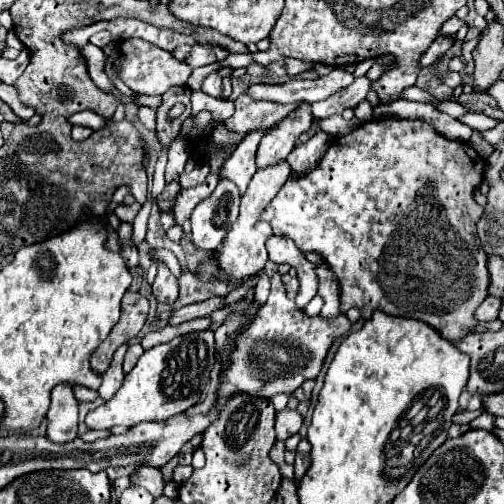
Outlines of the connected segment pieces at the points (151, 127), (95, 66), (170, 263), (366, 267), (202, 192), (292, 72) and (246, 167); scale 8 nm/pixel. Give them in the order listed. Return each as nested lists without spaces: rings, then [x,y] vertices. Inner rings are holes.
[[[140,108],[138,110],[138,120],[144,124],[144,128],[148,128],[148,132],[156,134],[156,112],[152,108]]]
[[[86,44],[80,52],[82,52],[82,58],[86,58],[86,64],[88,64],[88,72],[90,72],[92,82],[100,90],[104,90],[106,94],[114,94],[116,86],[114,86],[114,82],[106,74],[106,60],[108,60],[108,56],[102,52],[102,48],[92,46],[92,44]]]
[[[152,249],[151,257],[153,261],[160,260],[165,261],[169,269],[171,270],[172,274],[176,277],[180,277],[182,274],[181,266],[175,257],[175,255],[166,249]]]
[[[382,118],[382,120],[370,120],[366,124],[360,124],[350,134],[340,136],[332,142],[332,146],[326,150],[322,160],[310,174],[290,174],[286,184],[278,190],[274,200],[264,208],[262,220],[266,220],[276,236],[288,236],[296,242],[296,246],[302,252],[316,252],[322,256],[322,260],[330,266],[330,270],[336,274],[340,282],[340,310],[348,312],[352,306],[362,312],[362,318],[368,320],[374,310],[384,310],[392,316],[406,316],[416,318],[432,328],[436,328],[446,340],[460,342],[466,334],[474,330],[478,320],[474,320],[474,312],[482,300],[488,296],[490,286],[490,274],[488,274],[488,254],[482,252],[482,246],[478,244],[476,234],[476,222],[482,218],[484,208],[474,200],[474,190],[484,178],[484,158],[466,142],[448,140],[442,134],[438,134],[430,124],[422,120],[396,120],[396,118]],[[466,220],[474,220],[474,226],[466,224]]]
[[[210,174],[204,184],[180,190],[180,194],[178,194],[178,198],[176,198],[176,202],[174,202],[172,210],[170,210],[178,226],[184,224],[184,220],[192,214],[194,206],[196,206],[200,200],[204,200],[204,198],[212,194],[214,188],[216,188],[216,184],[218,184],[218,176],[212,176],[212,174]]]
[[[286,58],[284,62],[287,74],[289,76],[295,76],[304,72],[308,72],[312,69],[312,63],[308,61],[302,61],[294,58]]]
[[[254,128],[254,132],[248,132],[244,136],[244,140],[238,144],[238,148],[234,150],[234,154],[222,166],[220,174],[234,180],[236,186],[240,188],[240,192],[246,190],[250,178],[256,172],[254,156],[256,156],[256,150],[258,150],[262,136],[264,136],[264,130],[260,130],[260,128]]]

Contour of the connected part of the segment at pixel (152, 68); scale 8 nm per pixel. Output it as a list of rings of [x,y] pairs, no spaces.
[[[128,38],[116,42],[116,52],[122,58],[122,66],[118,70],[118,78],[132,88],[136,94],[148,94],[148,96],[162,96],[172,86],[186,86],[186,80],[190,78],[192,70],[186,62],[176,60],[172,52],[158,48],[152,42],[146,42],[142,38]]]

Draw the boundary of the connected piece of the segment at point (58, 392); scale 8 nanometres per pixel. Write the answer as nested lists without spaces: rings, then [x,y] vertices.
[[[62,382],[52,390],[52,404],[46,418],[46,436],[52,442],[72,442],[78,436],[78,400],[74,396],[74,384]]]

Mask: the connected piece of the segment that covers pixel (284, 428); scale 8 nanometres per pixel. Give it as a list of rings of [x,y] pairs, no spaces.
[[[282,410],[276,416],[276,438],[278,440],[288,440],[290,436],[298,434],[302,428],[302,416],[296,410]]]

